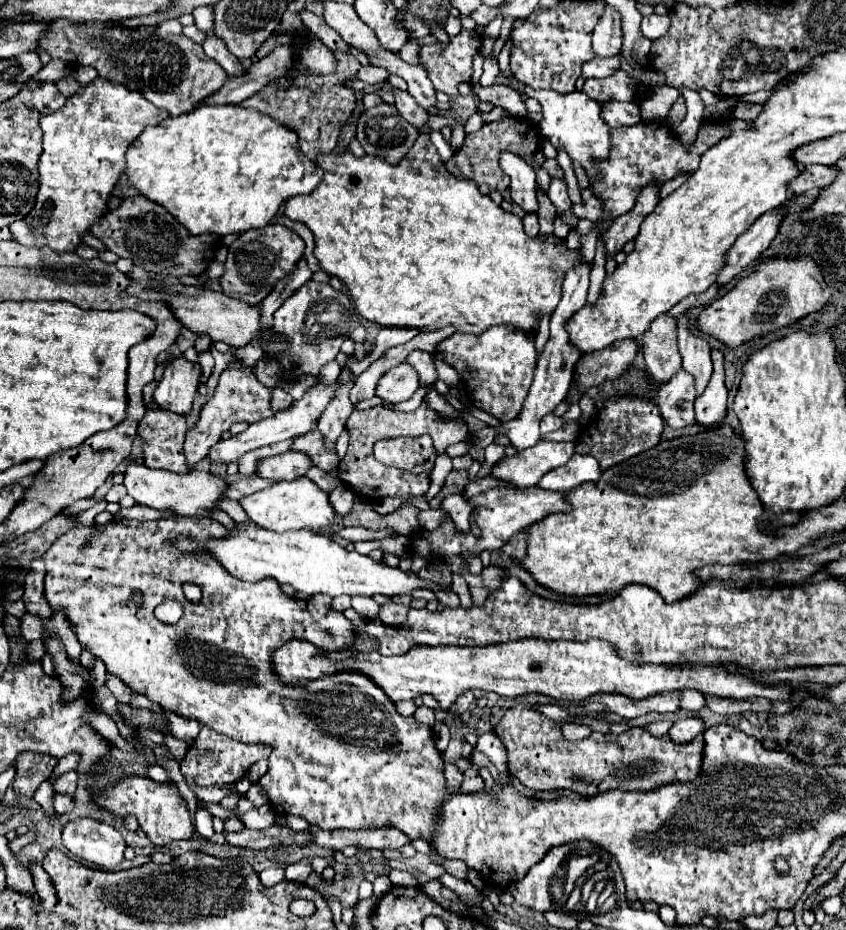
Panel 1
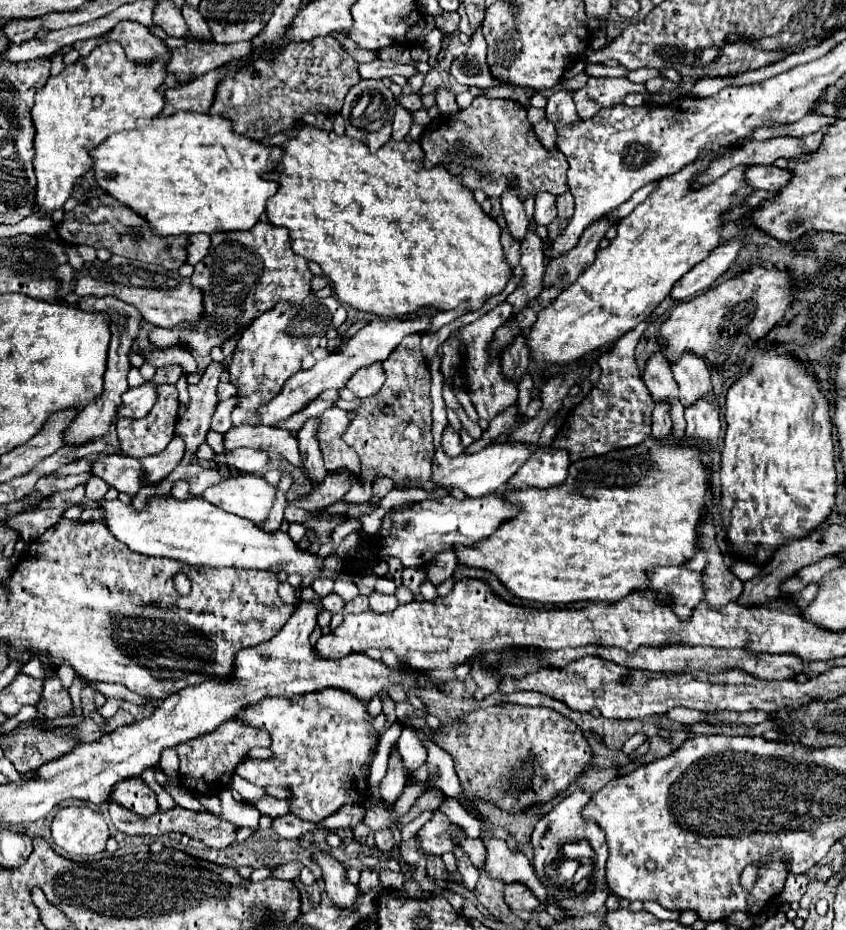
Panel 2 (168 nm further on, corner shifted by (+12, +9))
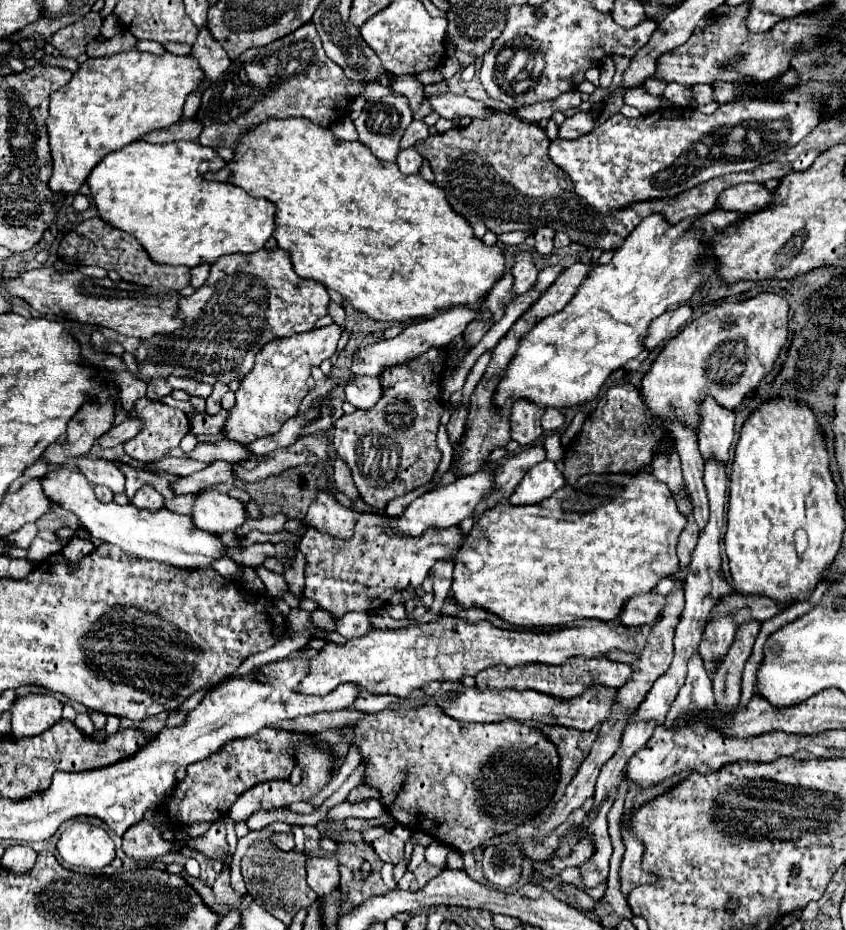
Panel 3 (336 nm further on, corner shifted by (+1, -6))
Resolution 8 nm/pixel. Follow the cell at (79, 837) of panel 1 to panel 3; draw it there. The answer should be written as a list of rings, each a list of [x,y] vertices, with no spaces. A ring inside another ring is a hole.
[[[74,822],[62,830],[58,840],[58,854],[68,864],[102,868],[114,860],[116,850],[110,834],[102,826]]]

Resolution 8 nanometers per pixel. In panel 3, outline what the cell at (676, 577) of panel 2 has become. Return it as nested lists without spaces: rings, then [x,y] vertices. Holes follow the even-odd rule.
[[[654,592],[632,596],[628,602],[624,602],[620,622],[624,626],[652,626],[664,608],[664,602],[666,596],[658,596]]]

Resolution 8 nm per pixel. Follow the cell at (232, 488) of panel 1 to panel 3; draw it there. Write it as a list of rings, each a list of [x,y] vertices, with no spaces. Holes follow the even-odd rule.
[[[182,494],[182,496],[176,496],[172,500],[164,500],[164,508],[172,510],[176,514],[190,514],[194,498],[196,498],[194,494]]]

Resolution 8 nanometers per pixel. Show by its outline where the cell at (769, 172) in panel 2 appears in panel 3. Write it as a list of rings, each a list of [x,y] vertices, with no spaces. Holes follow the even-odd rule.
[[[738,184],[732,186],[728,190],[724,190],[718,200],[716,206],[722,210],[732,210],[732,212],[740,212],[740,214],[752,214],[758,212],[762,208],[766,208],[772,200],[772,192],[766,190],[762,184]]]

